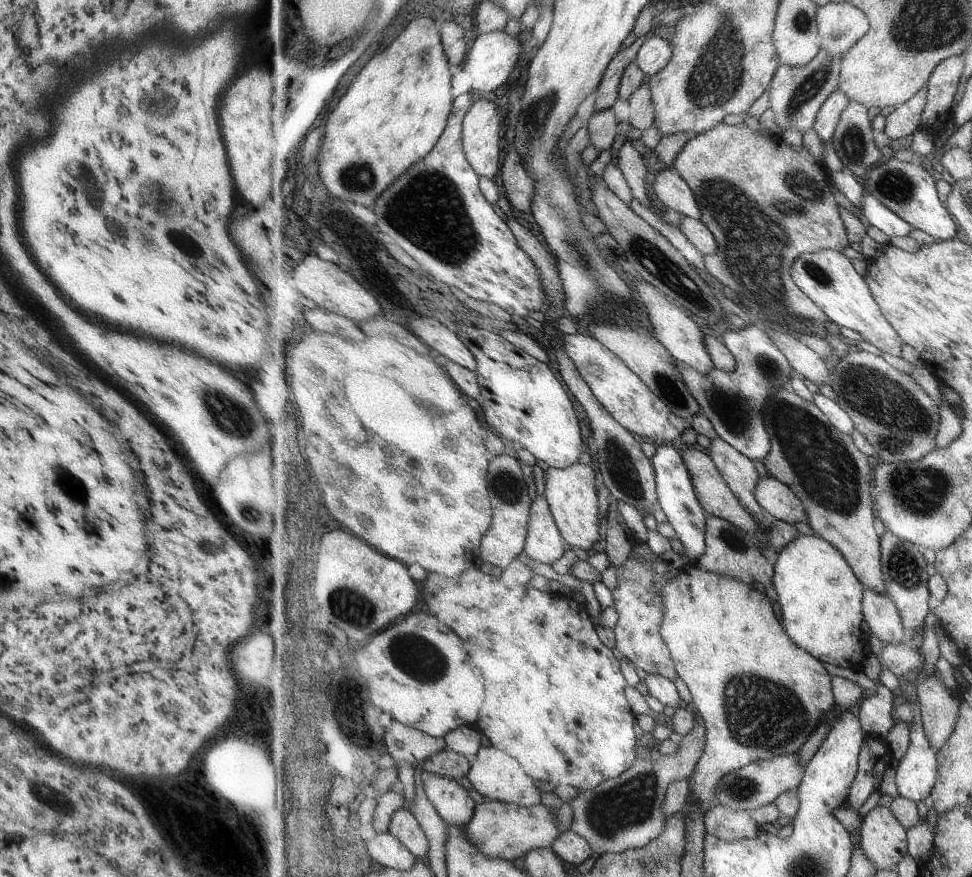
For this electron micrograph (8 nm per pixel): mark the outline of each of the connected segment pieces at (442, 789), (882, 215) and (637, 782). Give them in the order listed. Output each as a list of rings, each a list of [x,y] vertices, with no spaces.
[[[427,775],[424,788],[431,804],[449,824],[465,826],[475,816],[477,806],[475,800],[471,798],[469,790],[461,786],[456,779]]]
[[[865,194],[863,206],[865,208],[863,208],[862,216],[865,216],[871,225],[880,229],[890,239],[909,236],[913,232],[913,226],[903,221],[899,214],[893,213],[893,210],[889,210],[883,202],[879,202],[870,194]]]
[[[699,716],[699,722],[683,737],[675,754],[639,757],[636,764],[618,778],[607,780],[596,788],[579,791],[569,804],[573,808],[574,816],[572,832],[583,836],[589,842],[596,857],[643,848],[657,840],[663,834],[668,819],[667,813],[663,814],[667,786],[692,777],[703,755],[706,737],[705,722],[702,716]]]

